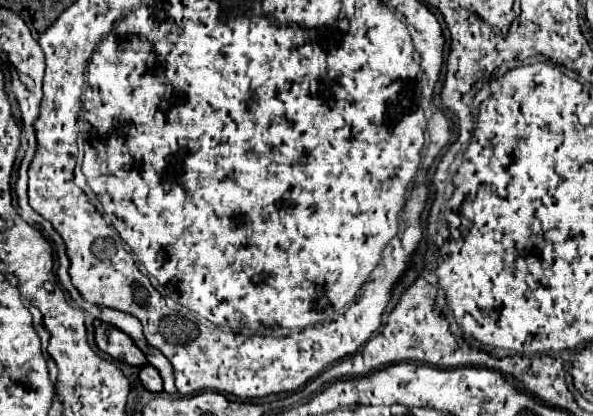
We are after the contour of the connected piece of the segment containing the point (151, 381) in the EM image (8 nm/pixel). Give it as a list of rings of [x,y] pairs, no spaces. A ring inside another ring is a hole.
[[[149,363],[141,367],[141,371],[139,371],[139,379],[141,379],[143,387],[149,389],[149,391],[155,391],[155,393],[163,391],[163,383],[161,383],[159,371],[155,371],[155,367],[151,367]]]

